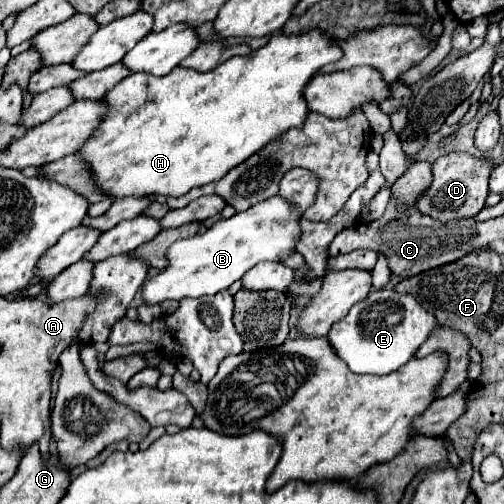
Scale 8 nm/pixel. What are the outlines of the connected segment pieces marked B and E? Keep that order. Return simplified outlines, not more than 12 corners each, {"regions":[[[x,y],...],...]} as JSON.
{"regions":[[[283,197],[175,241],[145,305],[215,295],[295,251]],[[371,291],[327,333],[357,375],[403,367],[435,329],[413,295]]]}

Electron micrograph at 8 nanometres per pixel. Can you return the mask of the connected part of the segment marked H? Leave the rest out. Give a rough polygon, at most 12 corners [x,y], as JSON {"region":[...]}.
{"region":[[331,37],[133,73],[79,153],[109,197],[181,197],[309,113]]}

